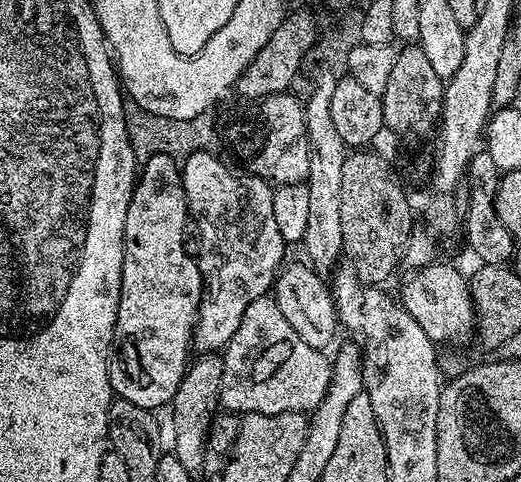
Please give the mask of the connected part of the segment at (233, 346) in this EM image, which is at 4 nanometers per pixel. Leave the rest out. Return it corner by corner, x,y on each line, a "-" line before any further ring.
272,297
252,301
252,305
248,305
248,309
244,309
240,329
236,329
236,333
224,348
221,406
225,410
248,415
275,415
289,411
311,413
328,393
331,360
325,359
322,355
325,354
319,348
308,345
308,341
303,341
300,333
296,333
296,329
292,329
292,325
288,325
288,320
284,318
284,313
280,313
280,309

